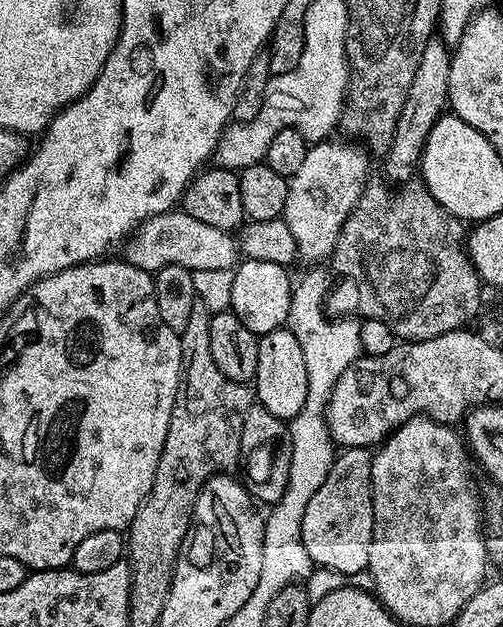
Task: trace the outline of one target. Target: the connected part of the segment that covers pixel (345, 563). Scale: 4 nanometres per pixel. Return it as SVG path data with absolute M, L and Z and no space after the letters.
M364 446L345 447L330 465L328 476L316 492L312 492L312 500L308 500L308 508L304 508L302 521L302 543L311 563L315 567L323 566L326 570L335 570L338 574L358 574L368 567L368 548L372 544L372 528L374 527L374 499L370 492L370 464L372 454Z

